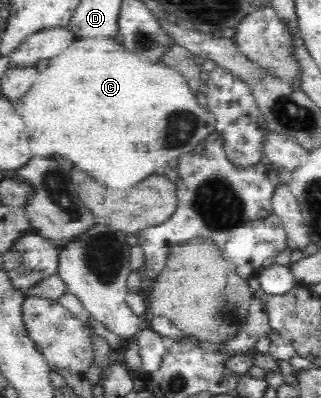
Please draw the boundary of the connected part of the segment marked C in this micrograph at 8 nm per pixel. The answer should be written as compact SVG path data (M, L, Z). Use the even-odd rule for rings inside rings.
M82 39L81 41L74 41L70 46L64 48L60 54L49 59L47 68L39 72L38 80L34 81L34 86L31 86L24 98L22 98L22 108L18 112L25 122L33 156L44 158L44 156L52 154L62 154L68 162L76 162L80 170L88 172L98 184L102 184L106 188L104 200L102 200L102 206L100 207L104 208L106 206L109 209L112 208L112 196L116 196L116 192L128 192L128 187L146 180L160 166L165 167L170 160L178 159L183 154L192 152L207 136L210 136L215 131L216 124L214 113L206 107L204 100L193 92L191 85L188 84L186 77L178 68L172 68L171 65L164 63L162 60L138 60L138 54L134 54L130 50L122 43L116 43L114 39ZM120 50L126 50L128 54L132 54L132 58L130 60L122 60L120 58Z

